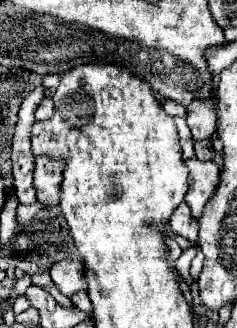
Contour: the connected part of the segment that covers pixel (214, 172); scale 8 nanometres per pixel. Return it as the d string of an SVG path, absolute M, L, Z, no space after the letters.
M196 156L188 158L186 164L190 170L194 170L194 182L188 182L190 188L188 188L188 194L184 200L190 204L192 216L200 218L204 204L212 198L214 188L218 184L218 170L220 168L218 168L218 164L210 162L210 160L202 162Z

